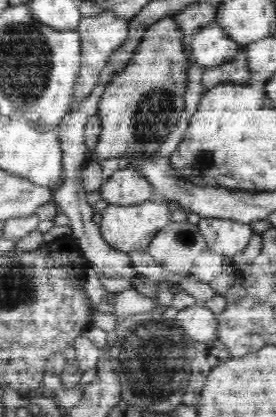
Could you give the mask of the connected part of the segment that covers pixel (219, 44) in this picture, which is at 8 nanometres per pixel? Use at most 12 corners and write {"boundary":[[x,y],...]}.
{"boundary":[[215,23],[189,41],[194,62],[218,67],[246,45]]}

